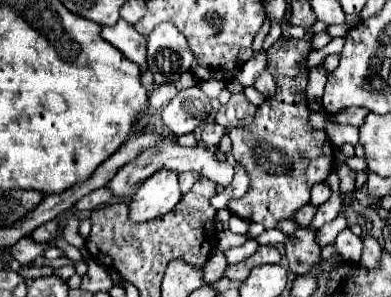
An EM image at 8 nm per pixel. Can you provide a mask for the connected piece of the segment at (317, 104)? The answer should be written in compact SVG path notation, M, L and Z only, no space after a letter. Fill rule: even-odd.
M312 67L312 69L310 69L308 87L306 87L308 105L310 105L310 109L312 109L314 113L320 113L320 115L326 115L326 111L324 111L324 107L322 107L322 93L324 93L326 77L328 77L328 73L326 73L322 67Z

